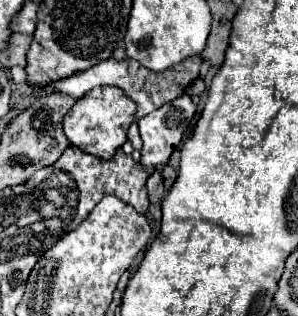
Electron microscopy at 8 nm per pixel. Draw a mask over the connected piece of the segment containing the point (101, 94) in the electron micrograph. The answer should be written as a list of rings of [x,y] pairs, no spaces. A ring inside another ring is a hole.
[[[94,88],[68,110],[68,114],[62,120],[64,134],[70,140],[72,146],[78,146],[80,150],[94,154],[98,158],[112,158],[116,148],[120,148],[126,142],[128,126],[134,122],[134,104],[118,90],[118,88]]]

